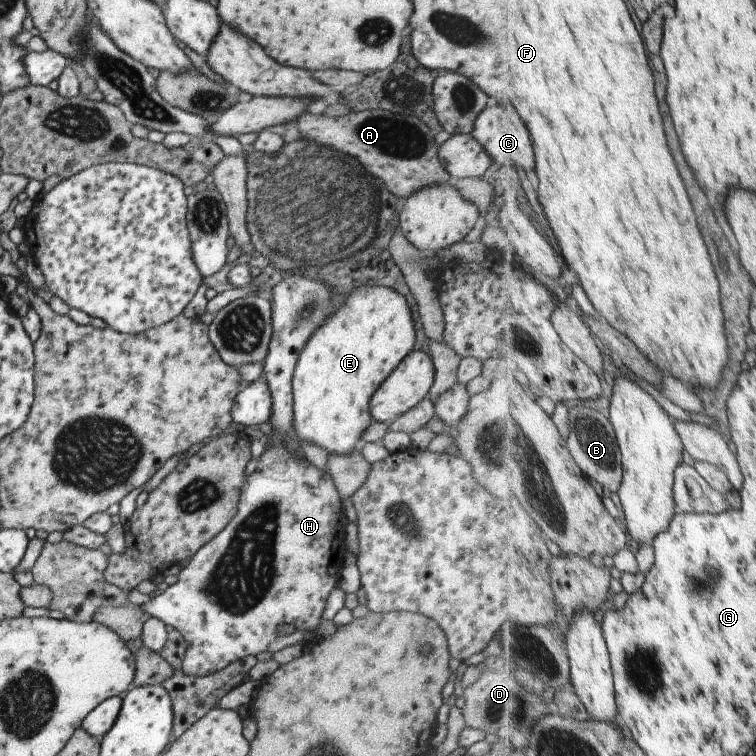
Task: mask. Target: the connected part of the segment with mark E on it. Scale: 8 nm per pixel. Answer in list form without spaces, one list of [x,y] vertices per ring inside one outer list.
[[[375,284],[375,286],[371,286],[371,288],[369,288],[369,286],[357,288],[357,290],[353,290],[349,296],[345,296],[343,303],[338,308],[335,308],[335,312],[333,312],[331,316],[327,316],[327,318],[321,322],[321,326],[305,340],[305,346],[303,346],[303,350],[299,352],[297,362],[295,362],[295,366],[293,366],[293,374],[291,376],[293,424],[291,424],[291,426],[293,426],[296,439],[309,442],[309,444],[313,444],[313,446],[317,446],[317,448],[323,448],[327,454],[345,454],[345,456],[347,456],[347,454],[353,454],[356,449],[359,451],[361,445],[359,438],[361,438],[361,434],[365,432],[365,428],[374,421],[373,418],[369,416],[369,400],[371,396],[373,396],[373,392],[375,392],[375,390],[379,388],[379,384],[393,372],[393,368],[411,352],[414,341],[415,328],[411,318],[411,311],[405,298],[394,288]]]

